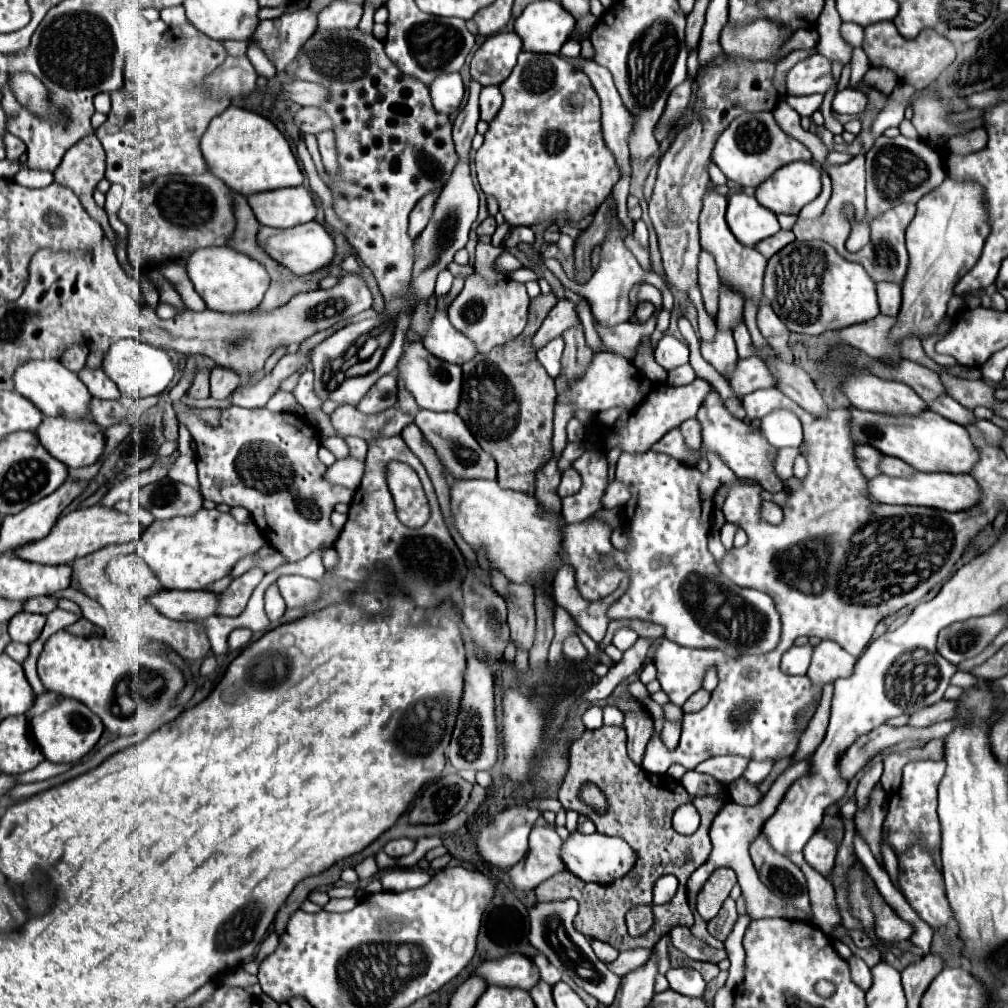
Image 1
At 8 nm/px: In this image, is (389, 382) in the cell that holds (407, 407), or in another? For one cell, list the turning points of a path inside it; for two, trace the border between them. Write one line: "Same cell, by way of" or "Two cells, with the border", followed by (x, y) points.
Two cells, with the border (358, 407), (358, 409), (362, 412), (362, 415), (380, 415), (381, 412), (389, 410), (389, 408), (396, 407), (399, 393), (398, 381)

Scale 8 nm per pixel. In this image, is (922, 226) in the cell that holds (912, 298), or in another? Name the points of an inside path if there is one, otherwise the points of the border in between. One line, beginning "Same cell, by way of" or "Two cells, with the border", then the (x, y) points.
Same cell, by way of (919, 262)

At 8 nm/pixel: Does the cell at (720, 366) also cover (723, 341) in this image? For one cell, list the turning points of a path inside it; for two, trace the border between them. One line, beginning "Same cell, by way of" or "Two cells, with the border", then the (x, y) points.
Same cell, by way of (720, 354)

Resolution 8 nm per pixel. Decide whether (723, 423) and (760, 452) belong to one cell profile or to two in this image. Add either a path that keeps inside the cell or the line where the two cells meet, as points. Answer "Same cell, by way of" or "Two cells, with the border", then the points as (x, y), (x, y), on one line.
Same cell, by way of (725, 437)

